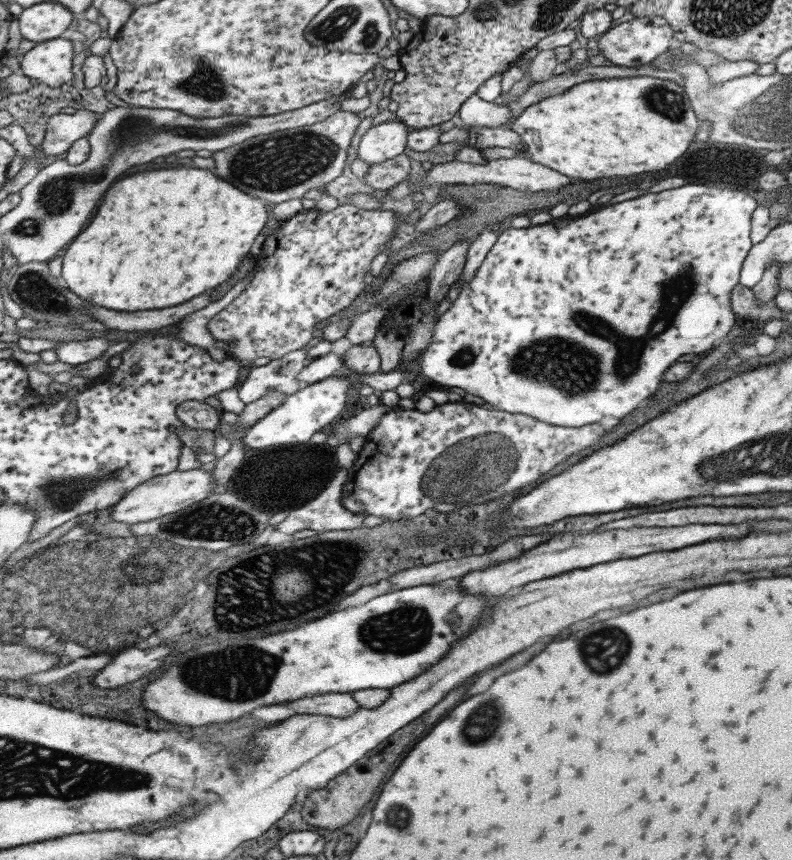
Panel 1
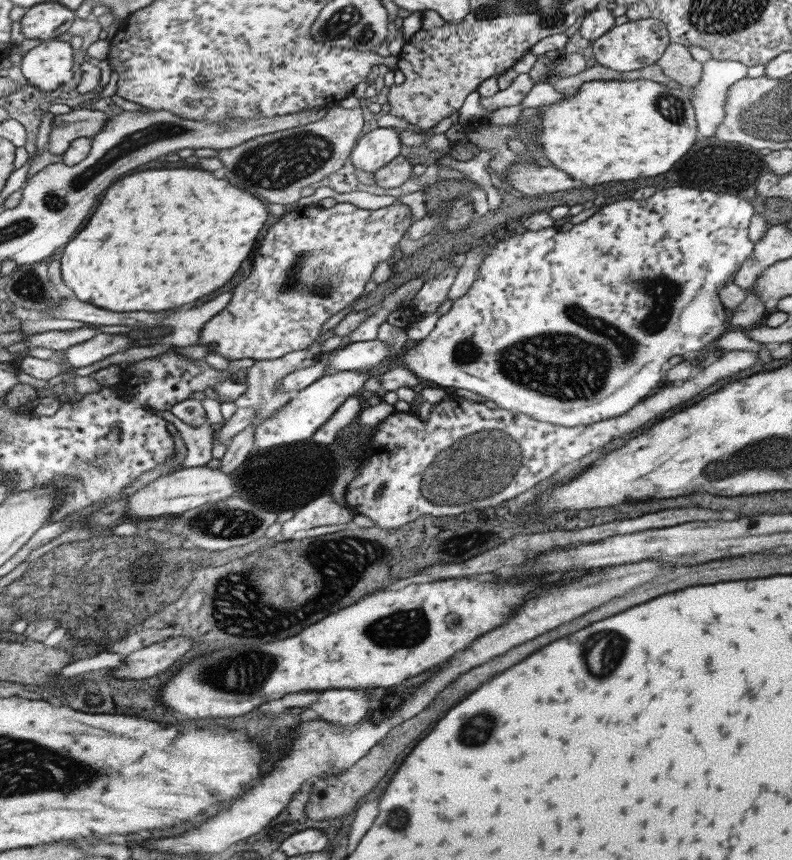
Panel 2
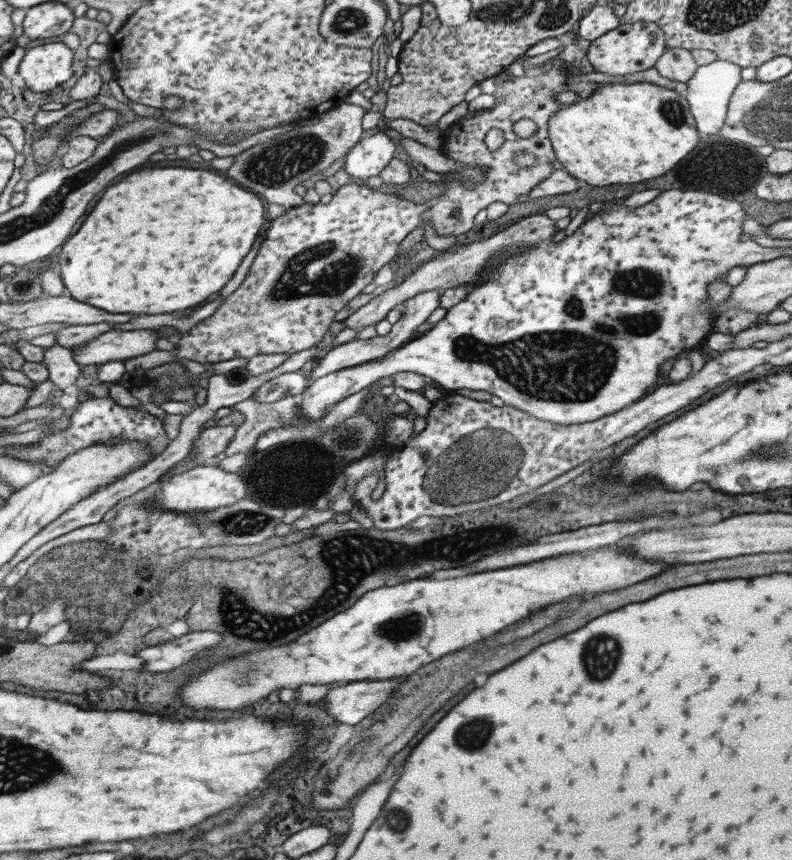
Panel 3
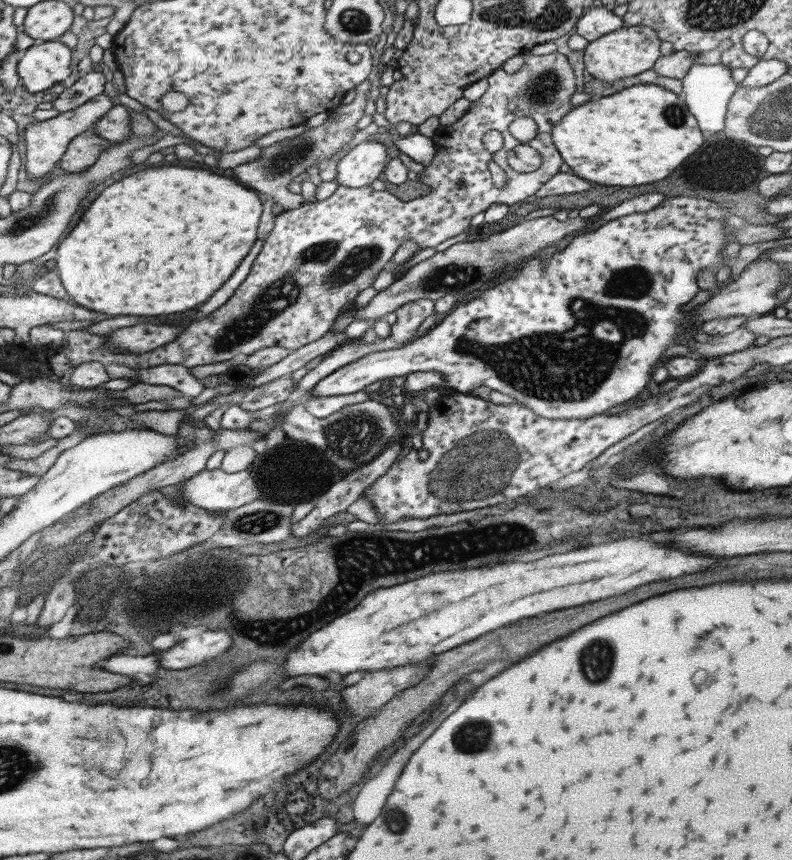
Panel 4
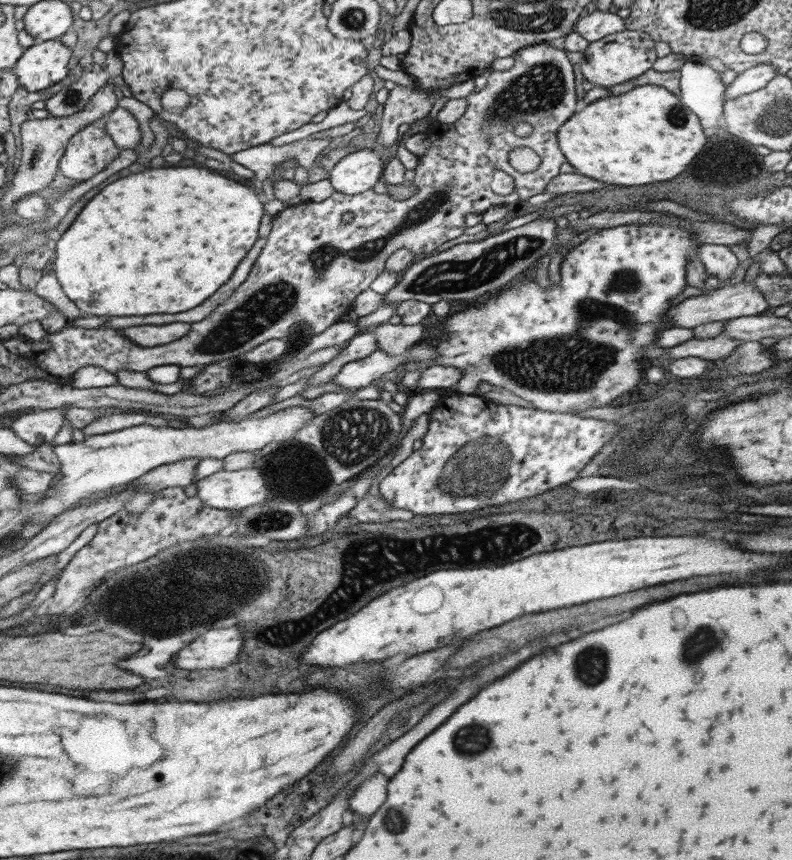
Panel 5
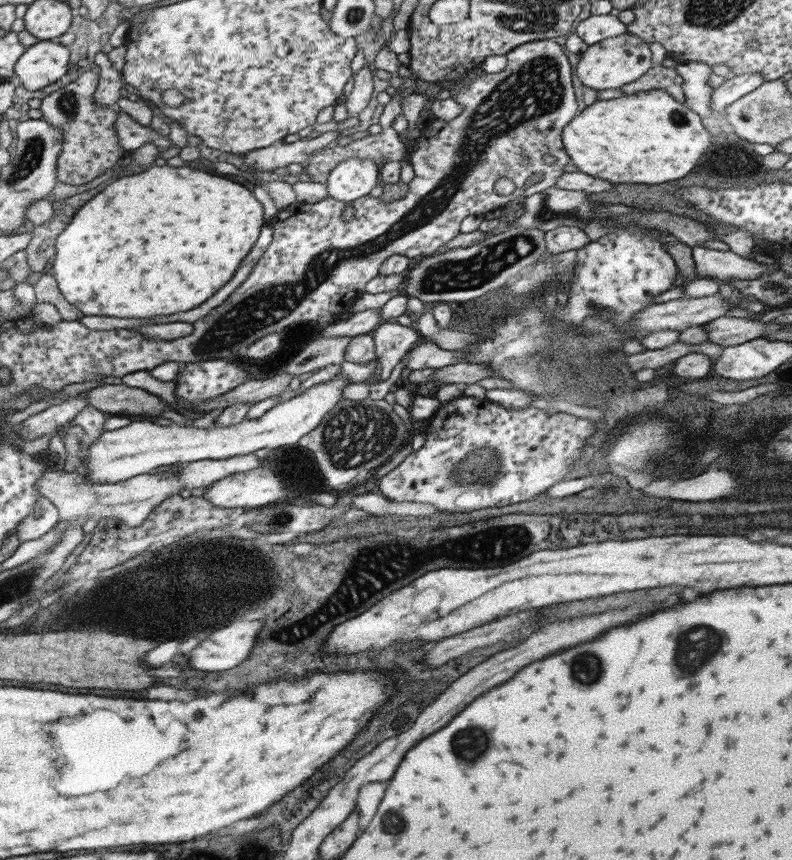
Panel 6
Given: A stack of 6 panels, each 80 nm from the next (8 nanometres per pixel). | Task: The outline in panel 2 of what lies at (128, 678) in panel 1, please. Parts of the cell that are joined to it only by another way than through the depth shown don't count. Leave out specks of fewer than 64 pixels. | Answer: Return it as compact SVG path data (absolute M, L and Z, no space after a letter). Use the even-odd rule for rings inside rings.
M186 636L169 637L148 646L136 646L133 651L125 652L123 666L119 666L113 676L137 680L149 678L167 670L171 664L180 660L193 646L193 639Z

